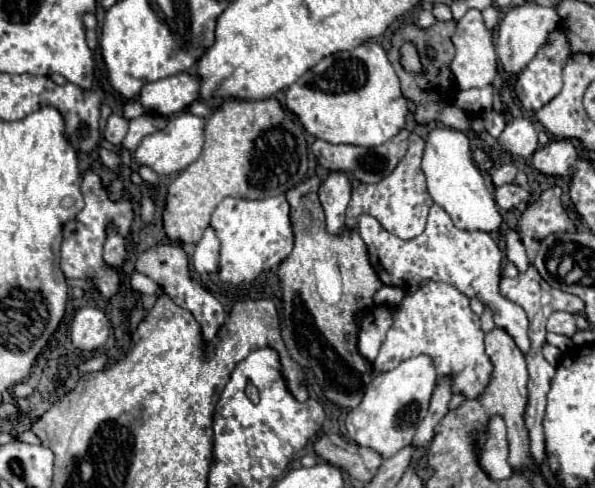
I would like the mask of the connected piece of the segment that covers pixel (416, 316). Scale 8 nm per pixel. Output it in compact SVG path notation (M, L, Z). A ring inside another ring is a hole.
M428 281L402 299L394 315L394 325L374 361L374 371L396 369L404 359L416 355L428 355L436 367L438 379L448 377L452 393L462 393L466 399L478 399L490 383L492 363L484 351L480 317L470 309L468 297L448 283Z

